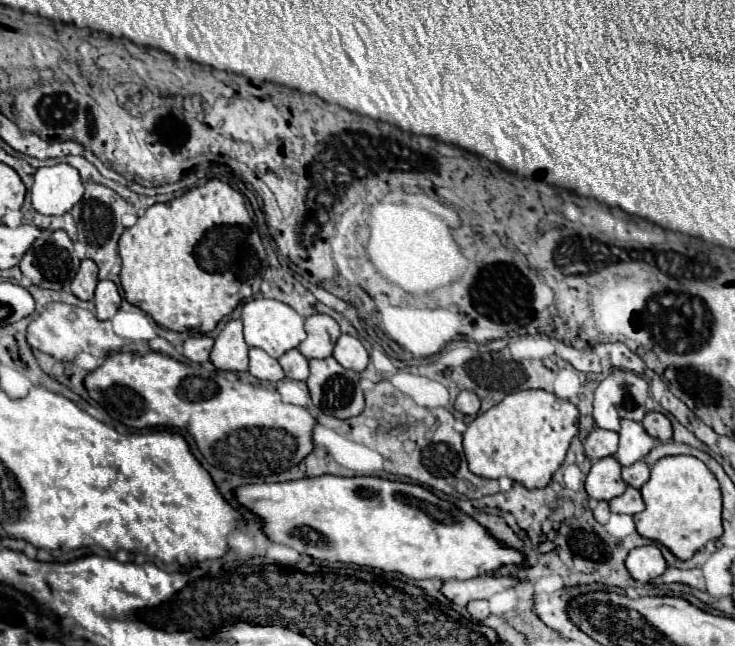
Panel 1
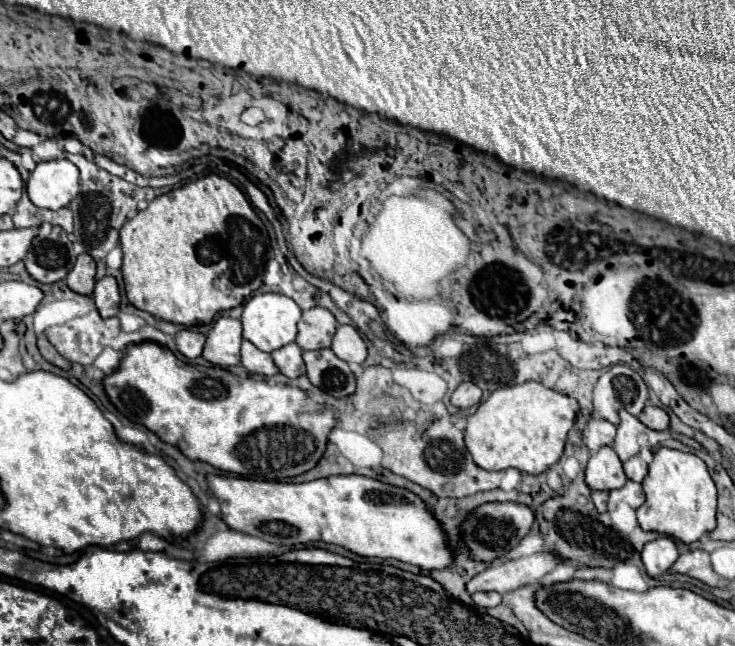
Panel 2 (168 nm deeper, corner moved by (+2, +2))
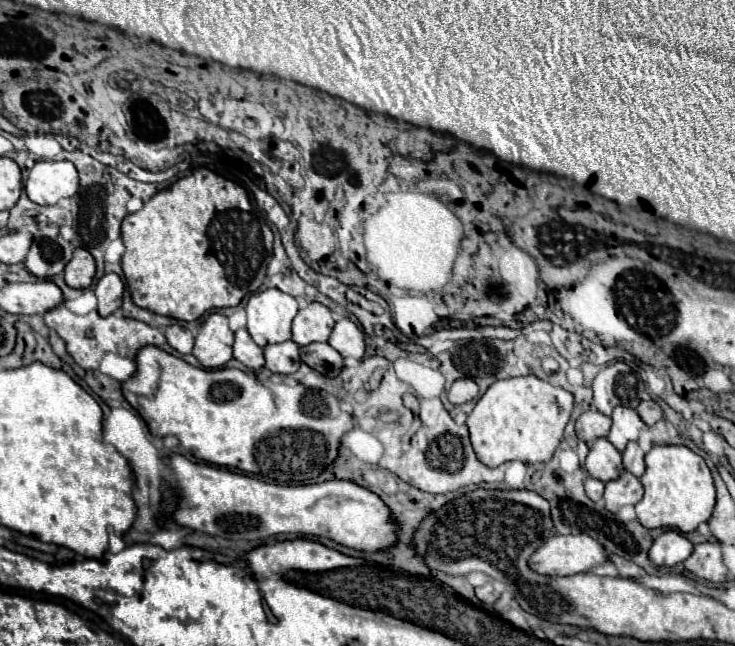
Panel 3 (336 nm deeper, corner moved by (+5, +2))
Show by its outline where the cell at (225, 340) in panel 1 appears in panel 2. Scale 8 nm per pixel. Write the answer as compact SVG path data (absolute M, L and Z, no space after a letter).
M219 318L207 334L203 358L213 366L229 368L241 362L241 322L235 318Z

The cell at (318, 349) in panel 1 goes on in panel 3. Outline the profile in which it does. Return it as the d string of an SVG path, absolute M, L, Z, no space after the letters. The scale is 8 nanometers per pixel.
M310 302L304 310L298 310L294 322L292 322L292 340L298 346L306 346L312 342L326 342L332 328L334 328L332 312L320 304Z

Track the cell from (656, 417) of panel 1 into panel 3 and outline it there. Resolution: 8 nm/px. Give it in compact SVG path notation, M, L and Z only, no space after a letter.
M642 400L636 408L636 412L640 414L640 418L648 424L648 426L654 426L658 420L662 420L662 410L660 406L654 402L654 400Z

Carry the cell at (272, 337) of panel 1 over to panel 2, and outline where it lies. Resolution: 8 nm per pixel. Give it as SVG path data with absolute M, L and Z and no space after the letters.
M253 294L243 306L243 338L253 342L263 352L273 352L297 338L297 322L301 320L301 308L283 294Z

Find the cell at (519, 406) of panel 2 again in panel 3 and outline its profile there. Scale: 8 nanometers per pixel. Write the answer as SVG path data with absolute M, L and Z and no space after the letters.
M528 374L528 376L518 376L518 378L496 380L478 400L466 424L470 428L470 440L472 440L474 452L478 454L482 464L500 466L510 460L522 460L526 464L532 464L532 462L546 462L552 458L554 450L558 448L562 440L564 426L570 420L570 412L572 412L572 394L568 390L552 386L550 382L544 382L536 378L534 374Z

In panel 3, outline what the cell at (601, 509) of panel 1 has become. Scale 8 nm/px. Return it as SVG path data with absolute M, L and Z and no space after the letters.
M586 476L586 480L584 480L584 488L586 488L586 494L588 494L588 498L590 498L590 500L594 500L594 502L600 502L600 500L602 500L604 482L600 482L600 480L596 480L596 478Z

